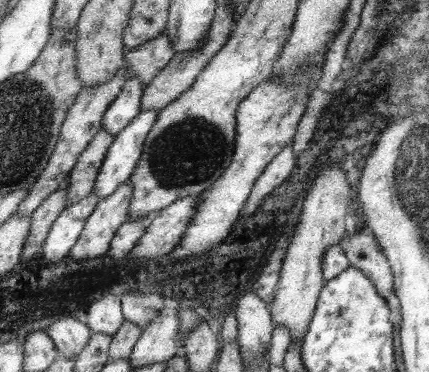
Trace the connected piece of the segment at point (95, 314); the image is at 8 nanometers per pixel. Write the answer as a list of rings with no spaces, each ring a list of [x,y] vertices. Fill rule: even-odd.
[[[113,293],[96,303],[91,303],[85,312],[86,325],[94,333],[114,335],[125,322],[121,310],[121,298]]]

